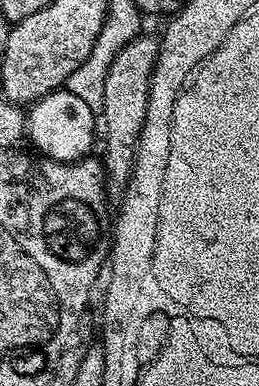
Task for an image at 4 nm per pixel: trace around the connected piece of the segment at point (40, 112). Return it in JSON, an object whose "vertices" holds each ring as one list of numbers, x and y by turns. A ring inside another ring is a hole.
{"vertices":[[66,89,50,91,47,95,42,95,40,99,30,104,25,115,25,135,36,147,34,150,40,156,48,159,56,159,62,163,76,163,79,159,86,159,92,154,91,146,97,143,97,115,80,97,75,97,73,93]]}

